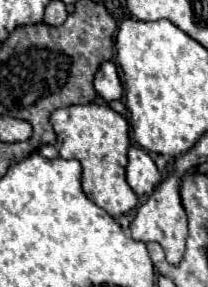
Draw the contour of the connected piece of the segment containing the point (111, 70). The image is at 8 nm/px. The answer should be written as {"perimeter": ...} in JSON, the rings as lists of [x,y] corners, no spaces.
{"perimeter":[[[107,61],[101,65],[101,69],[97,71],[95,75],[95,89],[97,93],[107,101],[115,101],[115,99],[121,99],[123,97],[123,85],[119,81],[119,75],[117,75],[117,67]]]}

